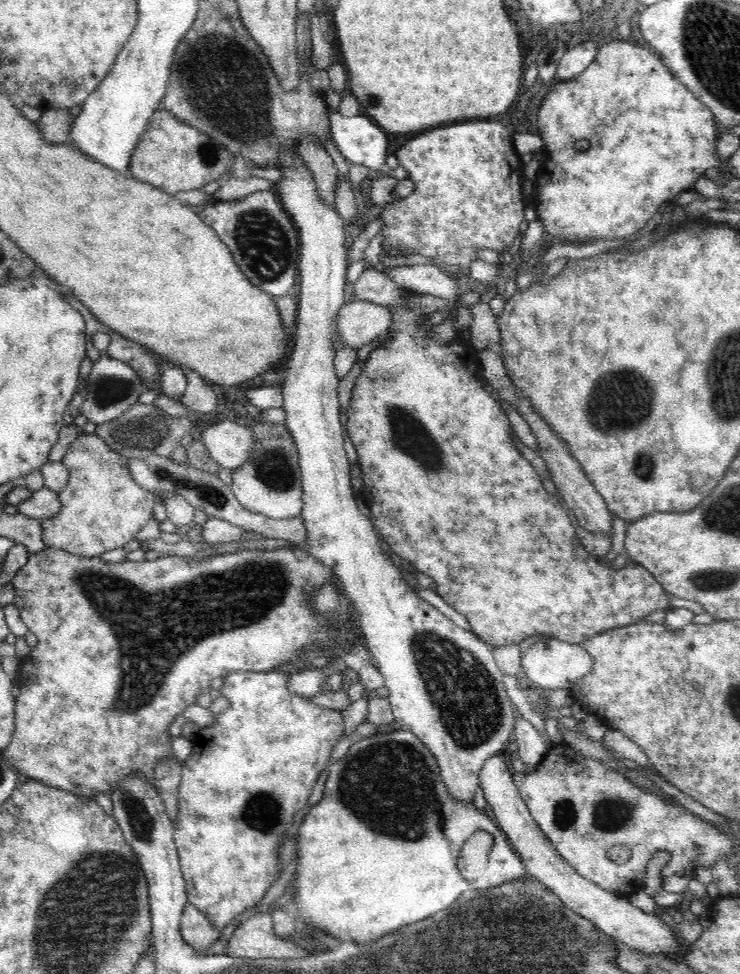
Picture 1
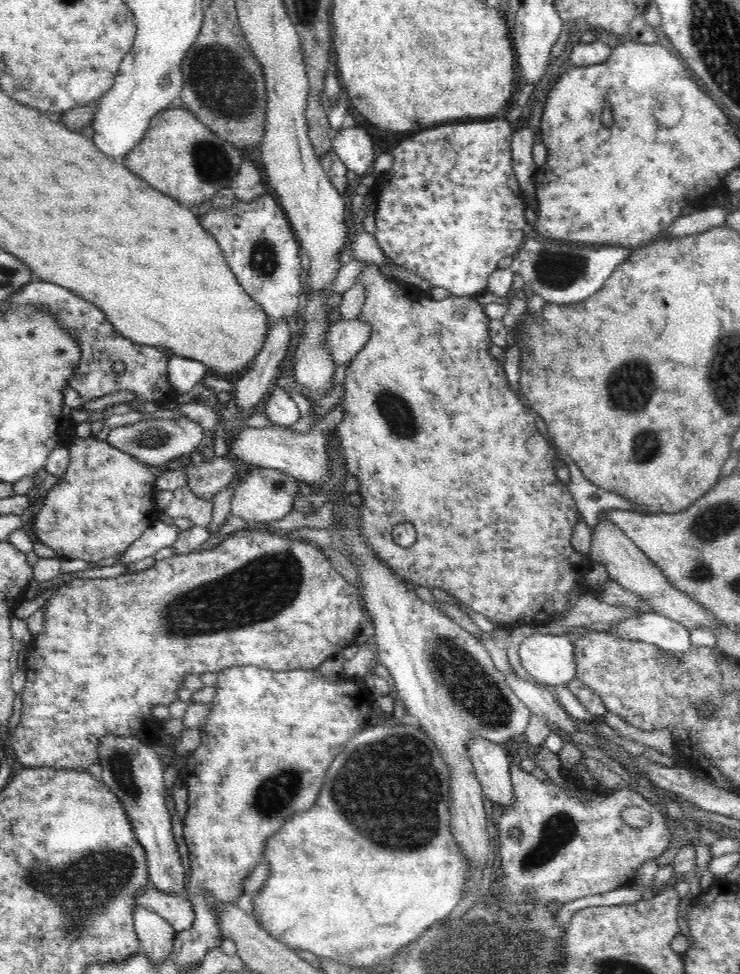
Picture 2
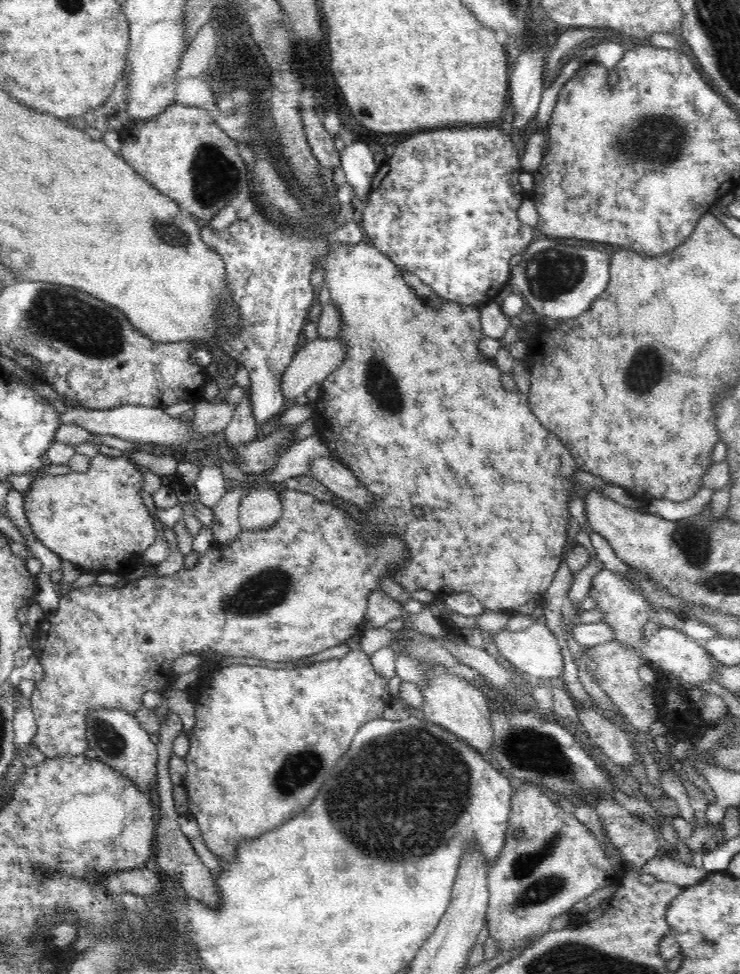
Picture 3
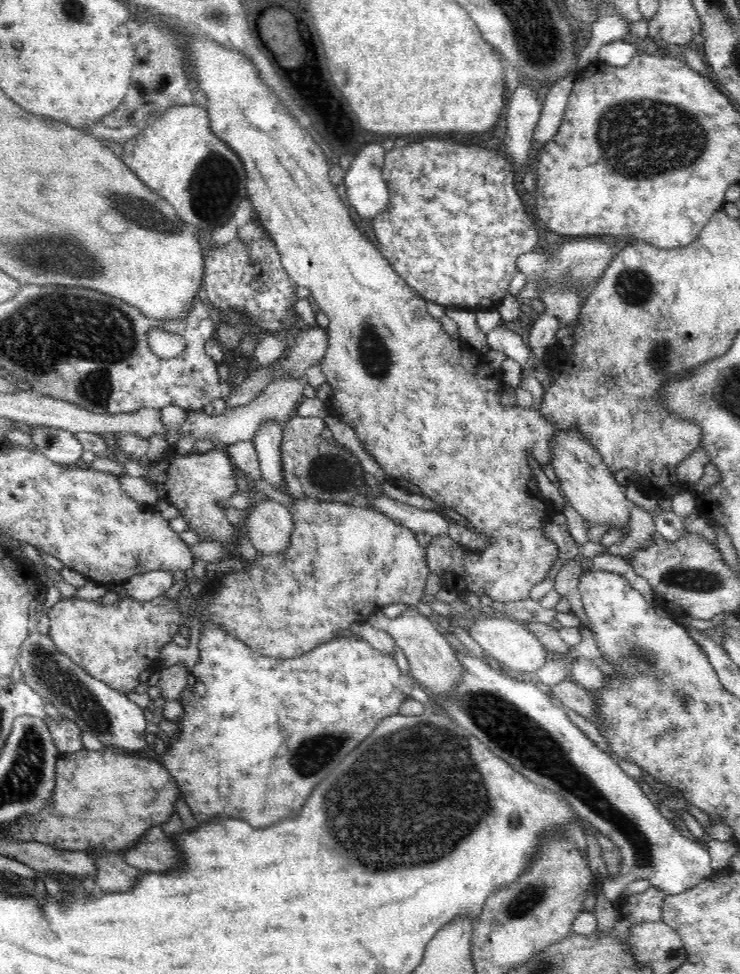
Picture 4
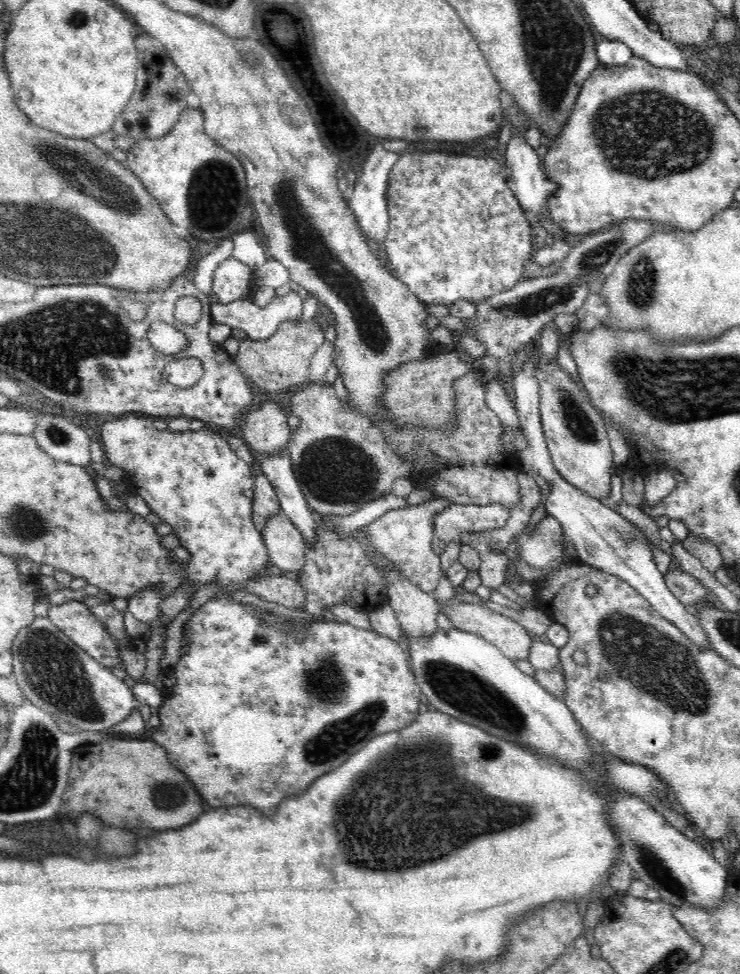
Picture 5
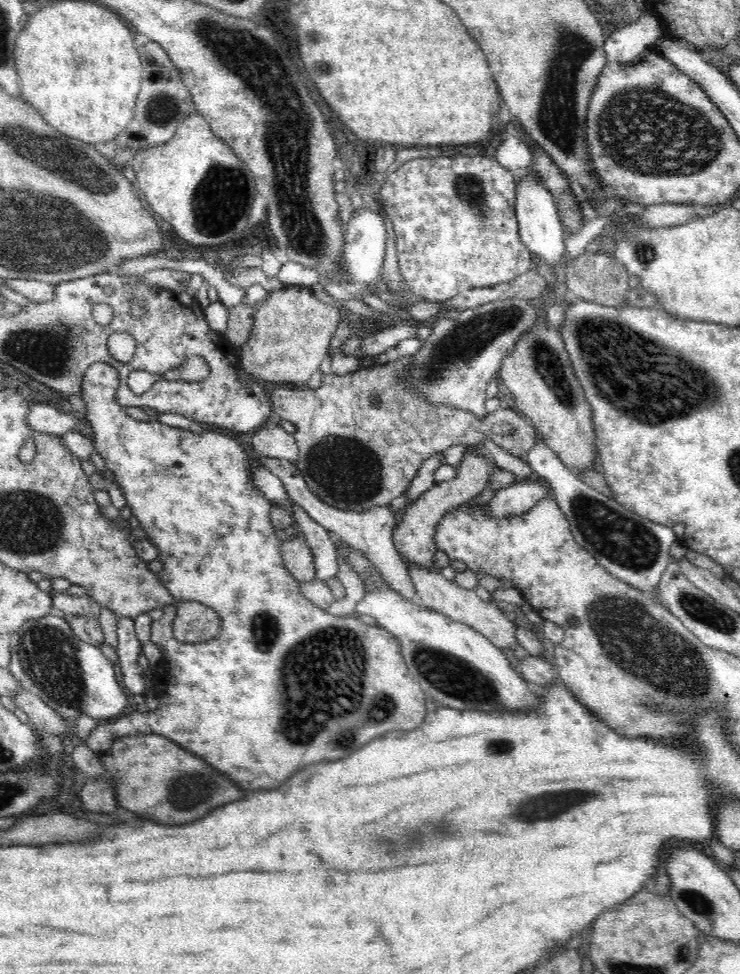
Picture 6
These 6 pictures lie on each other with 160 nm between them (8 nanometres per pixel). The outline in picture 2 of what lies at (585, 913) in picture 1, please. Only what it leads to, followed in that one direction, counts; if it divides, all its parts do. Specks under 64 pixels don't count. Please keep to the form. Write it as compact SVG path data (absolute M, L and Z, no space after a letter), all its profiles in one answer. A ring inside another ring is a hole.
M472 735L467 740L467 751L483 794L493 802L498 811L511 805L514 800L511 781L513 761L506 747L496 745L480 735Z

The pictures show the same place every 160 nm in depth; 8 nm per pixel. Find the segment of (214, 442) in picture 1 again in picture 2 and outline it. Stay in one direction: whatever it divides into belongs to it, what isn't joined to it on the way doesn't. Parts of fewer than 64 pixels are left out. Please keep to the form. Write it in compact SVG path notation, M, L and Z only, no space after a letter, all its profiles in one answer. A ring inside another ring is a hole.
M336 405L336 408L326 414L325 419L318 421L316 428L304 433L296 433L288 428L240 428L233 432L235 437L230 443L230 454L237 460L246 462L249 467L268 468L281 470L293 476L296 480L305 482L311 488L320 489L324 482L330 478L330 465L327 460L327 450L325 450L324 436L344 420L344 411L342 406Z

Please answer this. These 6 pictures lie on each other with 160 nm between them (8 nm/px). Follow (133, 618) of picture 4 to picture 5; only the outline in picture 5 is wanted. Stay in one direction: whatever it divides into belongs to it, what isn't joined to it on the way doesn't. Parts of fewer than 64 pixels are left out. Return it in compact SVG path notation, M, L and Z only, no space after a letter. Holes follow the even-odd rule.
M70 600L50 606L47 617L94 661L100 662L109 670L124 669L118 651L119 642L109 635L84 603Z

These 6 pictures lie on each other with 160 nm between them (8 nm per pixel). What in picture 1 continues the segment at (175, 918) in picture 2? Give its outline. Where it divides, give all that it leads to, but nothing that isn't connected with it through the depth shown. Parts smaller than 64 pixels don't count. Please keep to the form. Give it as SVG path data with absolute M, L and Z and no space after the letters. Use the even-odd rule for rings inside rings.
M192 904L184 906L180 924L180 933L184 941L190 944L197 951L210 948L222 936L222 931L216 933L212 923L204 916L201 910L196 909Z

